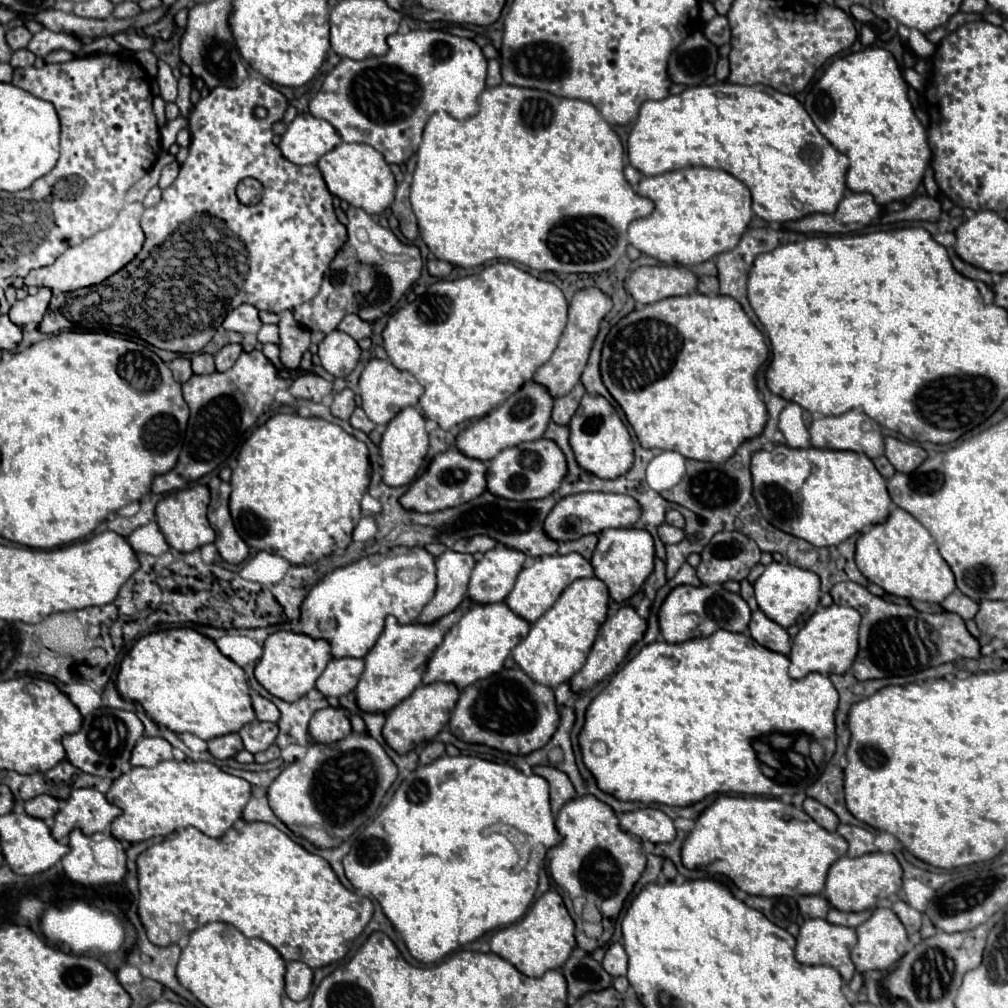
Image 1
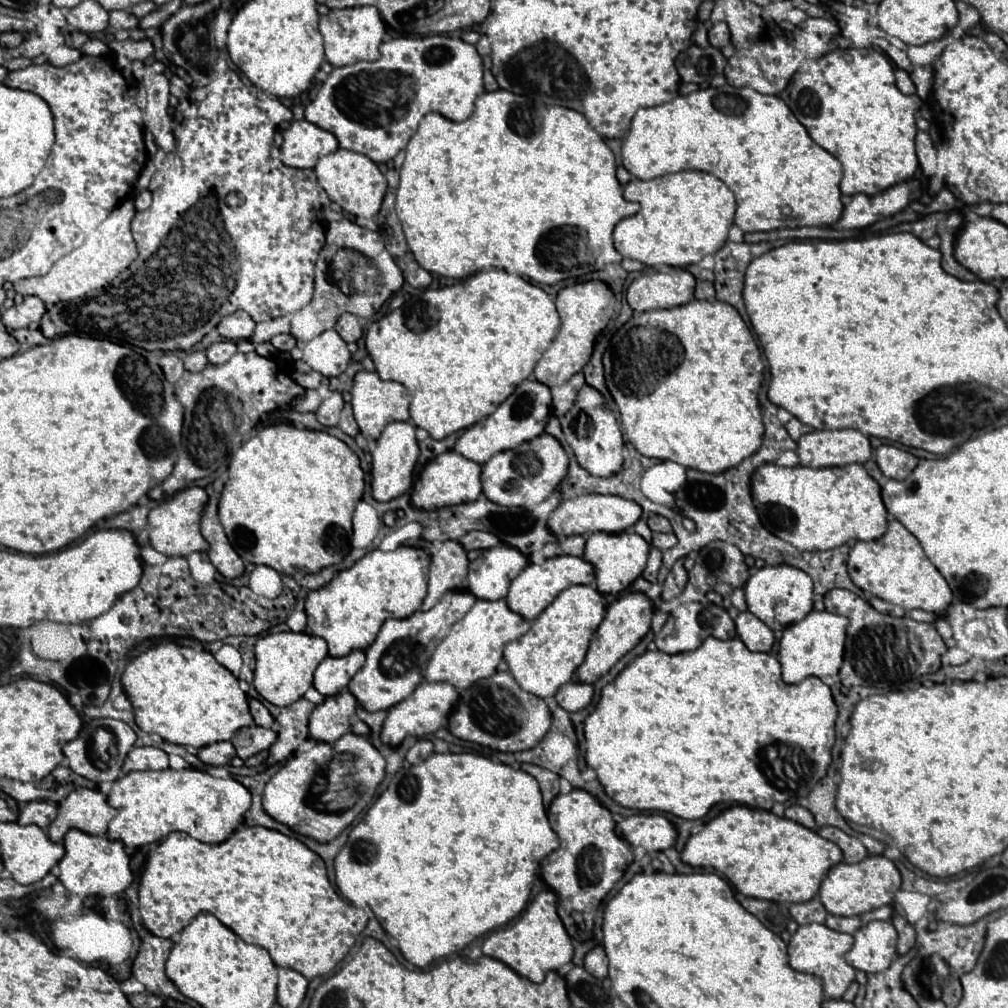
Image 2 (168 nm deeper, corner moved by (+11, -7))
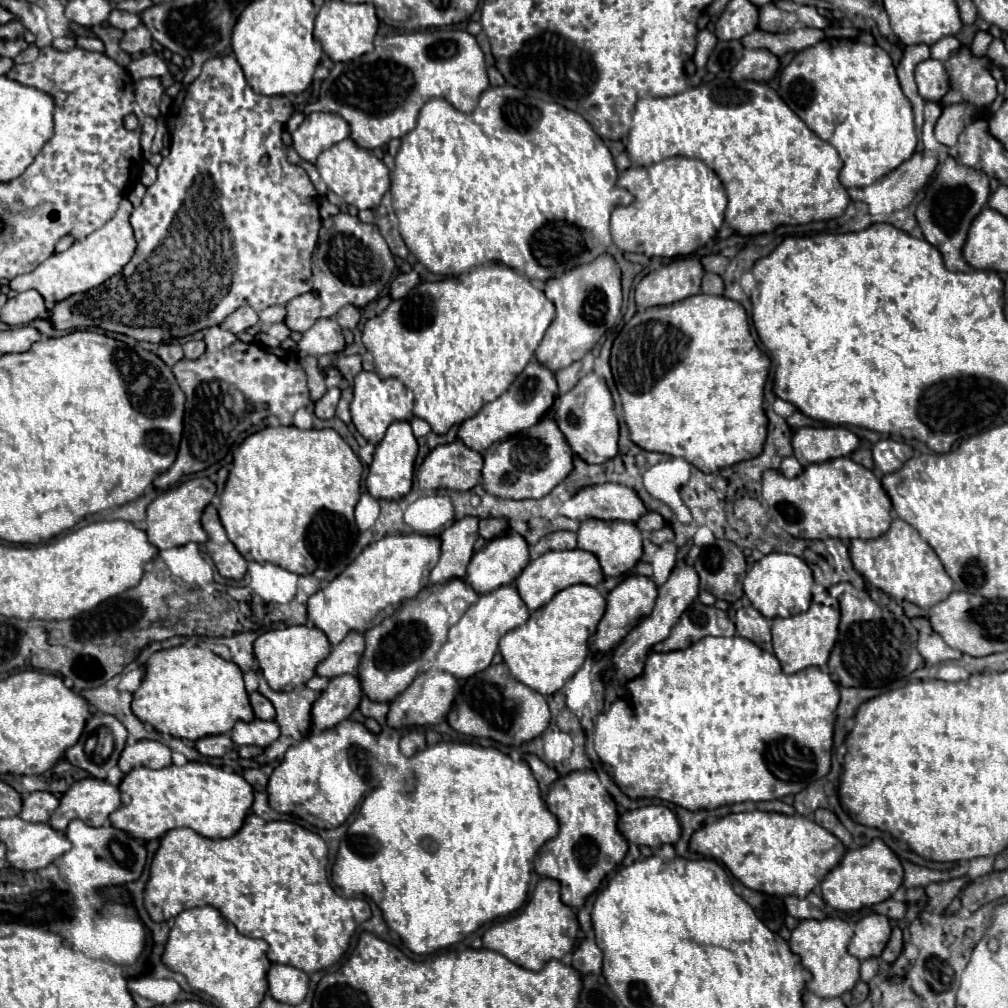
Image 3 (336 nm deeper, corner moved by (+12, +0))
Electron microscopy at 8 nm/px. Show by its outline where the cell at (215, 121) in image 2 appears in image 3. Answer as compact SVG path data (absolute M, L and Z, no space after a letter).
M234 54L214 56L214 58L206 60L204 66L202 66L202 74L188 88L180 90L178 96L172 100L172 108L170 108L168 118L166 118L168 128L174 128L170 132L170 154L160 162L156 182L146 190L146 196L144 196L142 204L138 208L134 208L134 212L130 216L130 224L134 228L136 242L138 242L136 254L124 266L124 270L120 274L106 280L102 286L98 286L94 290L88 290L84 294L74 294L74 296L58 302L52 310L52 316L50 316L54 328L70 330L70 328L96 326L96 328L102 328L102 330L108 330L108 332L126 334L126 336L136 338L136 340L146 340L146 342L158 342L160 344L160 342L168 342L172 338L182 338L182 336L194 334L194 332L204 330L208 326L222 324L222 320L226 316L230 316L240 306L252 306L254 310L264 310L264 308L274 306L274 304L286 304L288 300L308 292L312 288L310 256L312 256L312 250L316 246L316 238L318 238L318 230L320 230L320 222L322 222L319 214L322 196L312 186L306 170L301 166L302 159L293 148L292 137L284 129L292 112L294 112L292 102L286 96L256 94L248 86L248 82L244 80L242 68L236 62Z

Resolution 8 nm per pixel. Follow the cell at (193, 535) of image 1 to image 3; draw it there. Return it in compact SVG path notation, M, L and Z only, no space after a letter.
M192 478L186 480L166 492L162 492L150 506L148 506L148 518L146 518L146 532L148 532L148 542L154 544L158 550L168 550L176 548L180 544L196 542L202 544L208 540L208 534L204 532L200 524L200 516L204 508L212 502L216 494L216 484L208 478Z

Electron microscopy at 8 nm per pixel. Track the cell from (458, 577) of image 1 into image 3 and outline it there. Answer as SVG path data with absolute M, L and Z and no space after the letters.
M464 516L460 520L454 520L454 524L442 532L442 554L430 574L430 584L438 584L452 578L464 578L466 566L474 554L478 522L480 518Z

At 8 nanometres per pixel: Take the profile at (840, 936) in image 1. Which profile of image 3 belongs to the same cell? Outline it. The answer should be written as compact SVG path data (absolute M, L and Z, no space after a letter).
M824 918L824 920L802 920L790 938L790 948L802 960L802 966L812 974L812 980L806 984L810 992L820 998L840 998L850 992L860 980L860 960L848 954L848 942L854 936L850 924L842 918Z

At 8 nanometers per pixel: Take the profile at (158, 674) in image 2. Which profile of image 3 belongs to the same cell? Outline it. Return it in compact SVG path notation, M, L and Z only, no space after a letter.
M178 646L154 654L146 664L146 676L140 688L134 692L132 712L158 732L186 740L226 734L238 720L254 720L248 692L244 690L242 670L234 662L200 646Z

